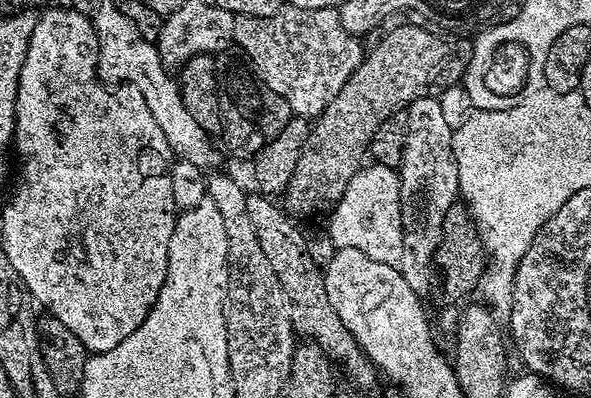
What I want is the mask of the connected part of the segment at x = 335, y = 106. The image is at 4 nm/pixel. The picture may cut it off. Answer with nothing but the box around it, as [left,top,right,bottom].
[283,21,473,217]

